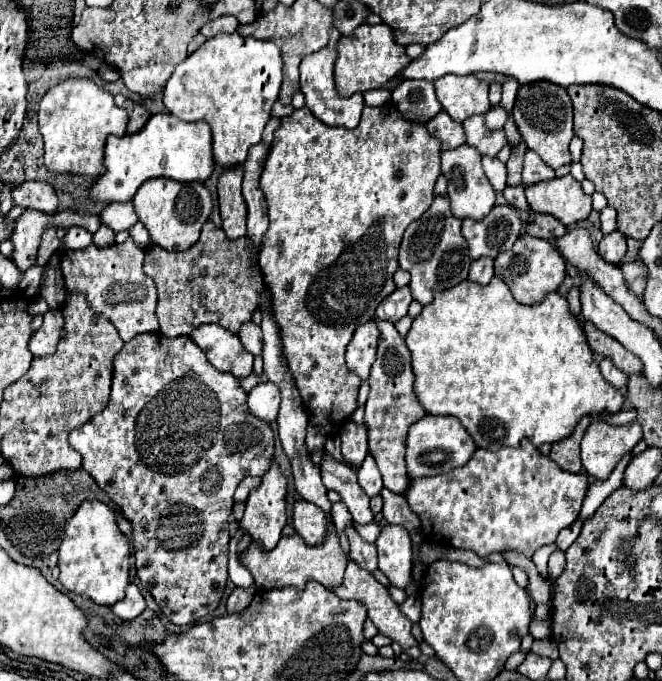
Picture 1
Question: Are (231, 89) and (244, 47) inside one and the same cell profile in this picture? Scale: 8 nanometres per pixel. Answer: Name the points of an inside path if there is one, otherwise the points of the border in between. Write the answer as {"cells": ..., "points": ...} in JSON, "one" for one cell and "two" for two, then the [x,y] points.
{"cells":"one","points":[[238,69]]}

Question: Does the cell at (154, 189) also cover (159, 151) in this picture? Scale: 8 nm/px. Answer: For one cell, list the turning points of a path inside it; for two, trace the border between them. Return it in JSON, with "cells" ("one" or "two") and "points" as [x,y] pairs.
{"cells":"two","points":[[132,203],[133,196],[135,196],[137,190],[146,181],[153,178],[170,178],[177,182],[204,182]]}

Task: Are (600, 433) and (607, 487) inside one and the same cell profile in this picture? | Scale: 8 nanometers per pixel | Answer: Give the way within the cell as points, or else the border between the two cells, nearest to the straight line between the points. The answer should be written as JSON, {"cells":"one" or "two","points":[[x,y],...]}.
{"cells":"two","points":[[589,480],[597,479],[604,481],[608,479],[622,457],[631,451]]}

